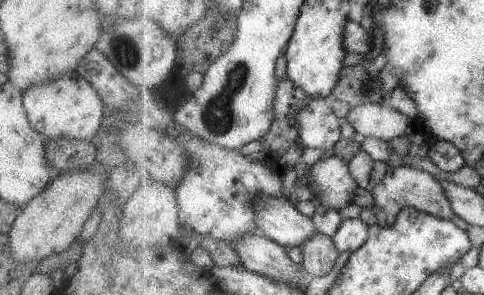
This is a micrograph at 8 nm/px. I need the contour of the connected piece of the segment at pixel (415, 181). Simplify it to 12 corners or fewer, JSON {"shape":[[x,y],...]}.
{"shape":[[392,165],[371,192],[382,227],[415,207],[453,220],[452,198],[428,172]]}

